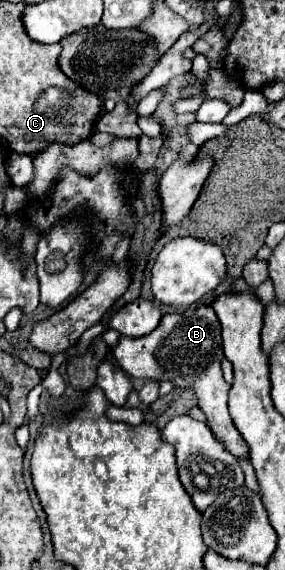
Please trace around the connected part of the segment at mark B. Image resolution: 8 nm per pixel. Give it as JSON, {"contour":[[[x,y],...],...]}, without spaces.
{"contour":[[[190,307],[182,313],[170,313],[162,317],[160,325],[146,337],[120,337],[120,343],[112,349],[118,365],[132,377],[170,381],[178,389],[188,389],[196,395],[198,407],[206,413],[208,425],[216,439],[226,443],[226,451],[238,457],[248,457],[248,445],[234,427],[228,413],[230,385],[222,377],[222,337],[220,323],[212,307]]]}

